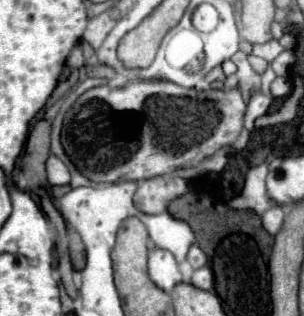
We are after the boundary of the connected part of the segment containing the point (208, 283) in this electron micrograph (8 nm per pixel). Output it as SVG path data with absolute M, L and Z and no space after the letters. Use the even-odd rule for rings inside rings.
M202 266L198 270L194 270L190 282L194 286L200 286L202 290L212 290L214 288L214 274L212 274L212 268L210 266Z

